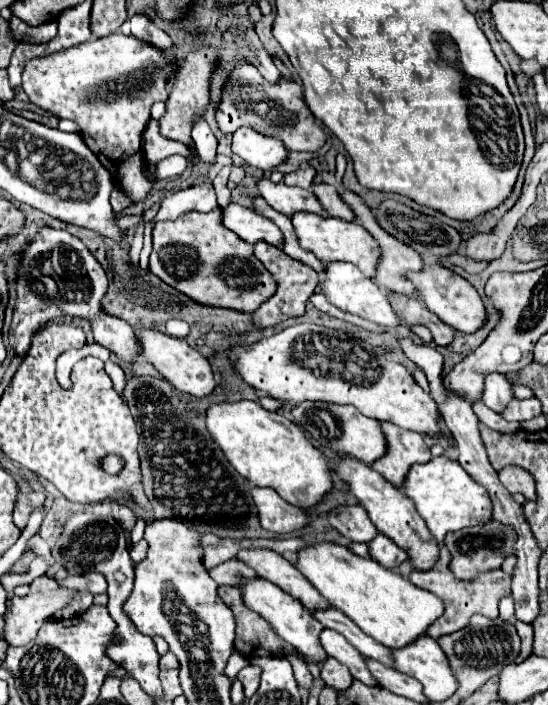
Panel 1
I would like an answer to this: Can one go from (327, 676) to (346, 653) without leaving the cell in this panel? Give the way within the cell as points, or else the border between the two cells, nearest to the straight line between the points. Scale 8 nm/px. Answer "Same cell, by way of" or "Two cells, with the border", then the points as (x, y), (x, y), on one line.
Two cells, with the border (329, 657), (335, 658), (336, 660), (338, 660), (338, 662), (345, 664), (345, 667), (349, 668), (350, 674), (352, 674), (352, 676), (355, 679)

